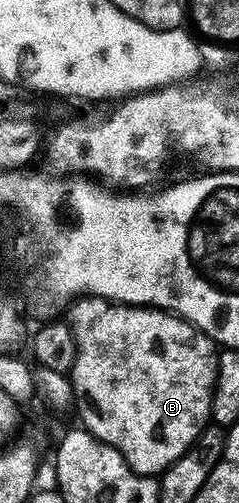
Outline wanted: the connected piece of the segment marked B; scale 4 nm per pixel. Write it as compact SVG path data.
M82 297L69 308L67 319L77 342L71 382L75 411L85 422L84 430L114 447L136 475L160 476L210 426L218 348L208 335L180 315L156 307Z

